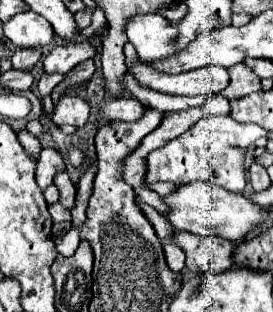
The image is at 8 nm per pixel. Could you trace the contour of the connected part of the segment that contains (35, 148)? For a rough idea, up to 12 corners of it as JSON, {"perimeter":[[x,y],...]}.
{"perimeter":[[29,130],[17,132],[19,142],[27,152],[39,158],[39,140]]}

